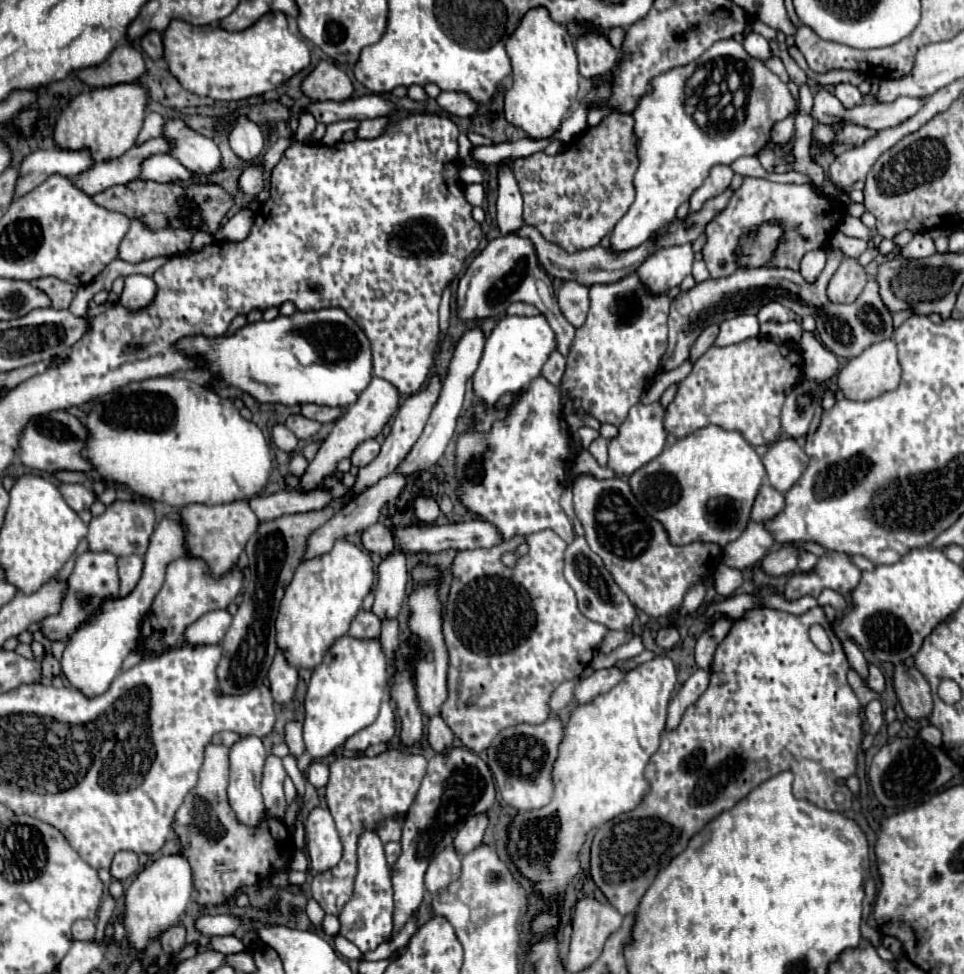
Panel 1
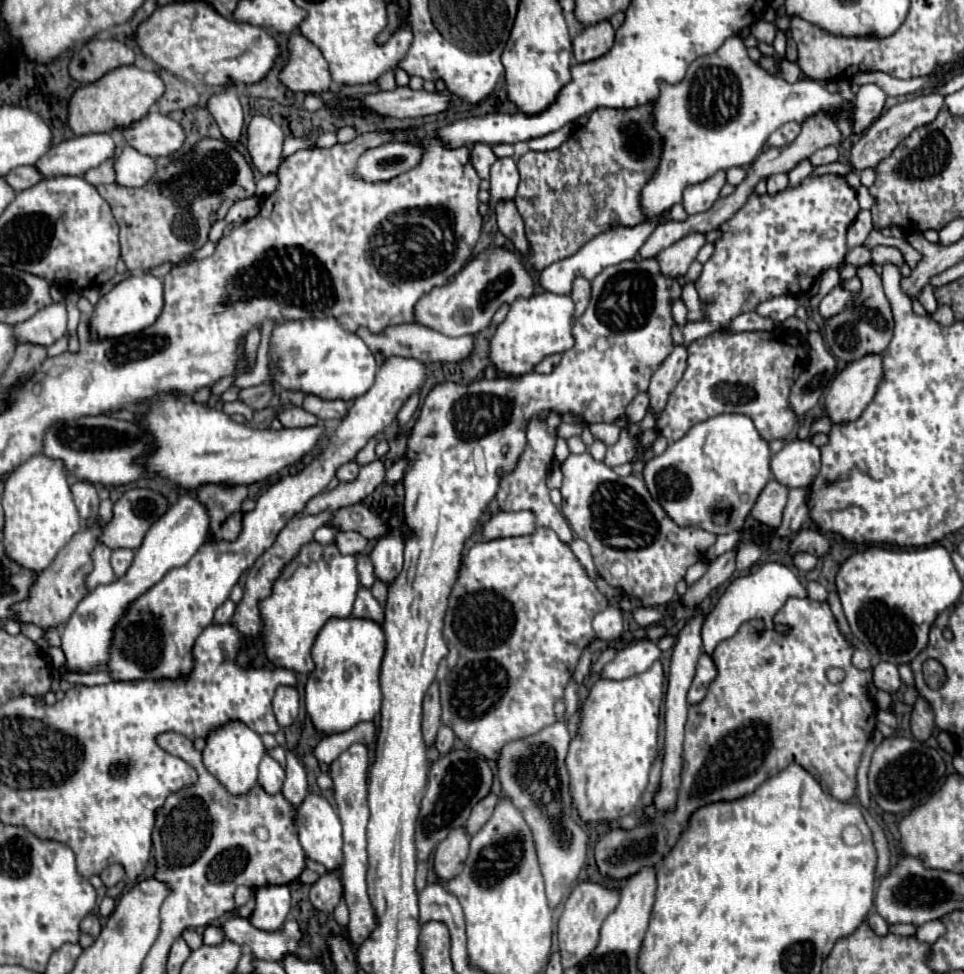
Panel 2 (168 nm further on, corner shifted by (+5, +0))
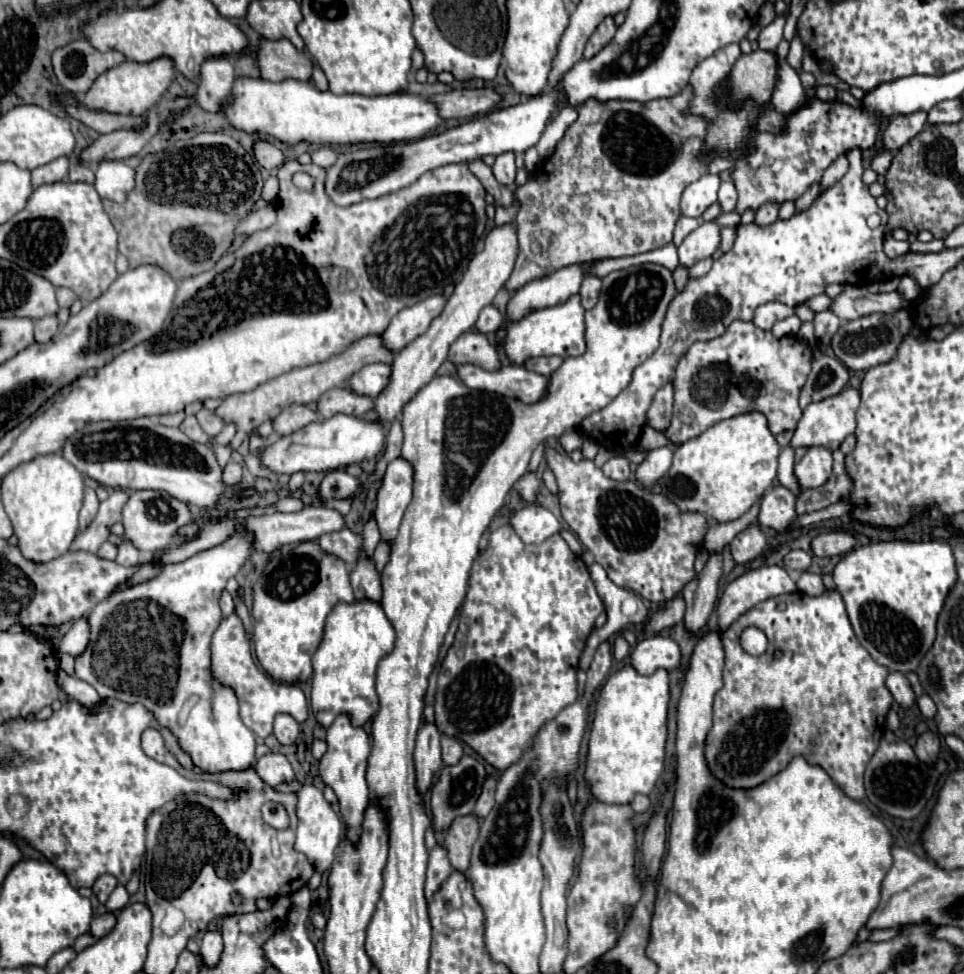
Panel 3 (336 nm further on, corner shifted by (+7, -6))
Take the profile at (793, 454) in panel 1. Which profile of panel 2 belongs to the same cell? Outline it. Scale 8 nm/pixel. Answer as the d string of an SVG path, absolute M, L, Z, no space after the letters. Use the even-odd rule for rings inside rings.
M792 440L772 456L774 478L788 486L810 486L820 472L820 448L810 440Z

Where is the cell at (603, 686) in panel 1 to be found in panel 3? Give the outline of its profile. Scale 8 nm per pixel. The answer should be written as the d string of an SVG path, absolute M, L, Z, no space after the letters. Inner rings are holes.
M650 636L636 644L630 664L638 674L652 674L658 668L672 670L680 666L680 648L670 638Z

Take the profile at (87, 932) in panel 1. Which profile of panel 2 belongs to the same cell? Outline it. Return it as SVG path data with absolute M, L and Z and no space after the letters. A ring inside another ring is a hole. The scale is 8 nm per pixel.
M88 914L88 916L86 916L84 920L82 920L82 924L80 924L80 930L96 938L96 936L100 934L100 930L102 930L102 924L100 924L100 918L98 918L96 914Z

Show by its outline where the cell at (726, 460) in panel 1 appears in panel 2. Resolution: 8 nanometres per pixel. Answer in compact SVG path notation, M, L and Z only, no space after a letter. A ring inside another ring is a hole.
M720 414L710 420L698 422L682 440L672 442L664 454L648 460L644 468L644 482L650 488L650 494L662 504L662 508L666 508L668 516L678 526L706 528L716 536L728 534L742 528L744 518L750 514L758 494L772 478L770 456L772 454L768 442L760 436L754 422L746 414ZM744 492L750 494L748 502L740 502L740 494Z

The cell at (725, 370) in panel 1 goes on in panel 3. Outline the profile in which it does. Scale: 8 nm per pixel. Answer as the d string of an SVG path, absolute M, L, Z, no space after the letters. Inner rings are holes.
M740 320L732 322L720 338L692 344L688 348L688 354L684 354L684 358L678 362L676 374L672 378L674 412L670 426L664 430L666 438L670 442L684 444L686 440L714 426L716 422L746 412L762 412L768 420L768 428L772 430L772 434L794 430L802 418L802 410L798 406L798 394L810 372L810 362L812 362L812 350L802 338L786 336L778 340L768 330L760 330L752 322L740 322Z

